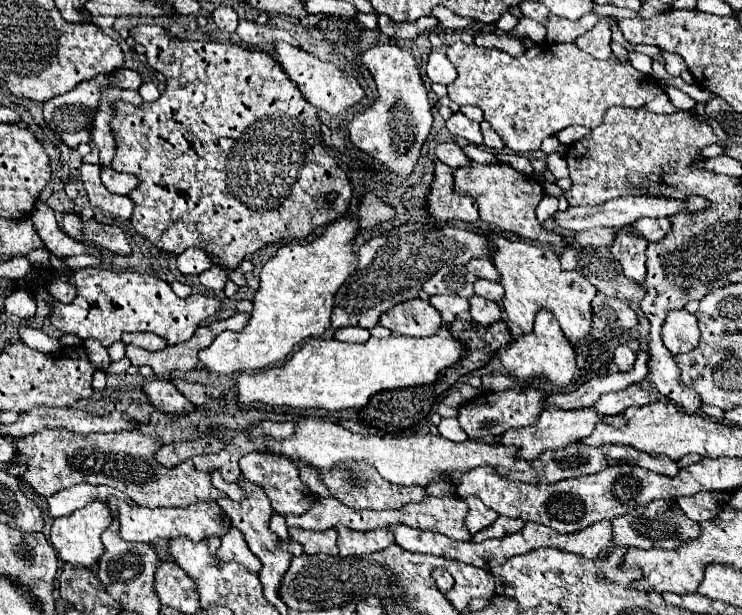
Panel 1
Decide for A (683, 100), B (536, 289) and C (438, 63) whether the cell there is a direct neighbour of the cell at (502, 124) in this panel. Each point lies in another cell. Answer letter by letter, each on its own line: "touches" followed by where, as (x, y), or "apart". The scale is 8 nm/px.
A: touches (670, 101)
B: apart
C: touches (454, 67)

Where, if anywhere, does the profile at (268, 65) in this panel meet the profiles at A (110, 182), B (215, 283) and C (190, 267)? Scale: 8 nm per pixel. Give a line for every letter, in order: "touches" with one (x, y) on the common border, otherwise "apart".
A: touches (130, 173)
B: touches (220, 266)
C: touches (201, 250)

